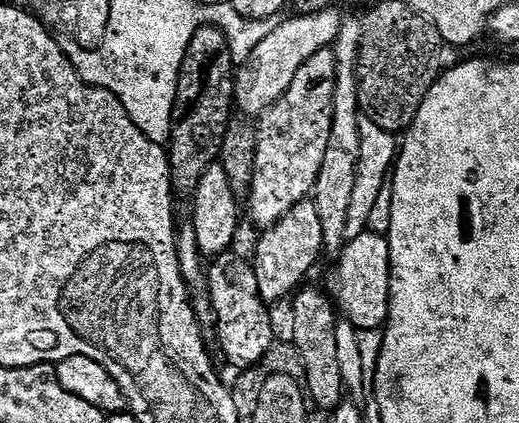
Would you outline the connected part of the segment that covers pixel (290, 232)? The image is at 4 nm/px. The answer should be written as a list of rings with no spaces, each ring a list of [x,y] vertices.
[[[313,200],[296,203],[288,215],[281,217],[261,236],[252,256],[258,295],[267,303],[282,301],[286,296],[287,300],[305,282],[302,280],[309,275],[310,268],[318,261],[318,255],[324,251],[320,215],[316,215]]]

